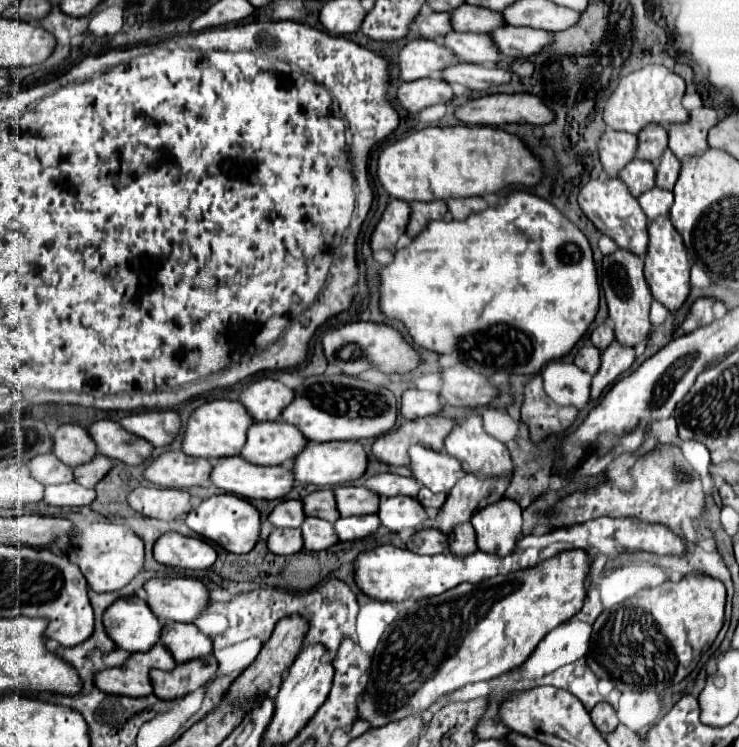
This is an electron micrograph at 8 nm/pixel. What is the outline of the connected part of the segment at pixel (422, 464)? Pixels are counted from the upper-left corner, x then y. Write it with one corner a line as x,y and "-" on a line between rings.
413,446
409,456
411,456
413,478
419,480
423,486
427,486
431,492
447,494
459,480
461,464
445,452
435,452
423,446

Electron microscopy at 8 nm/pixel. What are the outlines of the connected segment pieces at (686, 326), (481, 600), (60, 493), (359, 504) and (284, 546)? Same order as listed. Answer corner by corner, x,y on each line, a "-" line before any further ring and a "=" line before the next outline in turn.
701,298
701,300
697,300
697,302
691,306
691,312
689,312
689,316
685,318
681,330
687,334
687,332
691,332
693,328
701,326
701,320
713,320
713,310
711,310
713,304
715,304
715,300
711,300
711,298
=
573,548
559,552
553,560
541,562
527,570
509,572
503,576
485,578
477,584
459,584
457,588
439,596
419,600
411,610
401,612
391,626
383,632
367,682
365,696
359,704
359,718
369,720
373,728
385,726
393,720
413,716
427,710
441,696
473,682
491,680
519,668
537,648
537,644
553,628
573,618
587,596
587,576
591,572
591,558
585,550
=
77,482
61,484
61,486
47,486
43,502
49,506
69,506
69,508
81,508
89,506
95,500
95,490
83,488
=
341,486
335,490
341,516
363,516
379,510
379,496
365,486
=
275,528
267,540
267,546
273,554
289,556
297,554
303,548
303,536
301,530
285,530
285,528

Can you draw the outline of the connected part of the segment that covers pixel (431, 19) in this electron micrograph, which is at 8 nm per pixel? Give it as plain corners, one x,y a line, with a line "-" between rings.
429,12
429,16
417,16
415,22
419,24
421,36
429,40
441,40
449,32
453,32
451,14
447,12

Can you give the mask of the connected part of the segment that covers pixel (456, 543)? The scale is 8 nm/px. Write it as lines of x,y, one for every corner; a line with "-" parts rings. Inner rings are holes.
461,524
461,528
455,528
455,532
449,536
449,554
455,558
471,556
477,552
475,544
475,530
471,524

